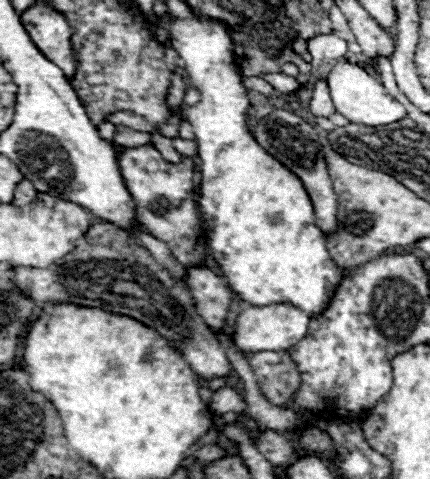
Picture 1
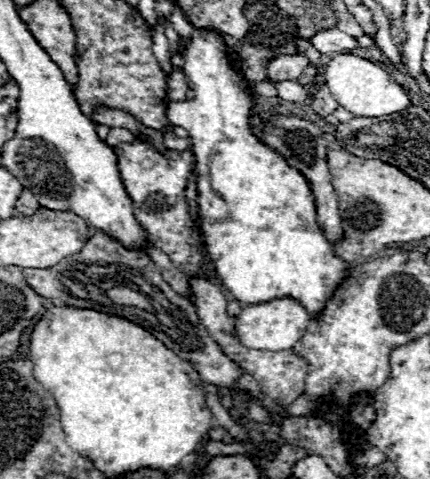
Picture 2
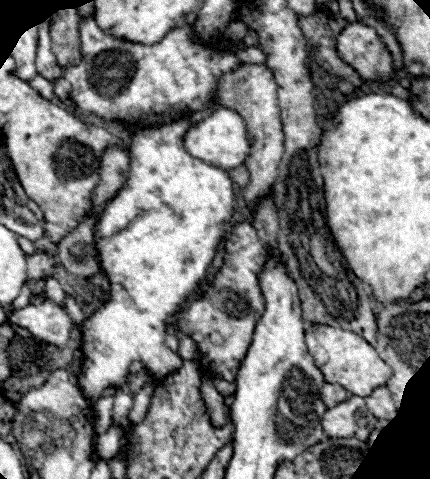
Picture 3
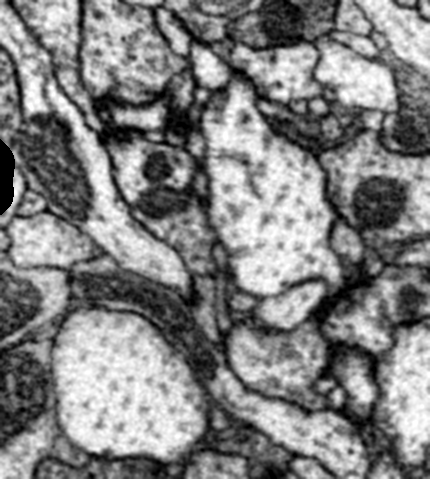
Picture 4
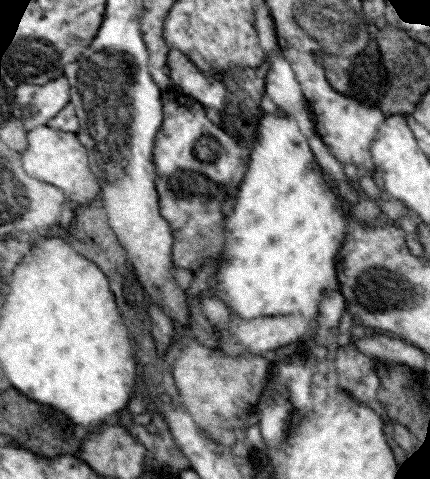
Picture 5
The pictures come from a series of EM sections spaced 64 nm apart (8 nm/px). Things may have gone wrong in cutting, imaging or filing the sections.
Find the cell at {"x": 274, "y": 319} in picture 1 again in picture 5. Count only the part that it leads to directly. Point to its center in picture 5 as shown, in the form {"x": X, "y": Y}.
{"x": 268, "y": 333}

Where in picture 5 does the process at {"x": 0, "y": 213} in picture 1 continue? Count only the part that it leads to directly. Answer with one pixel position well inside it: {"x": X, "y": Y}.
{"x": 55, "y": 158}

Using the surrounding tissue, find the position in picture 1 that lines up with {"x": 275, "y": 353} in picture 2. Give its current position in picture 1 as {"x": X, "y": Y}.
{"x": 276, "y": 353}

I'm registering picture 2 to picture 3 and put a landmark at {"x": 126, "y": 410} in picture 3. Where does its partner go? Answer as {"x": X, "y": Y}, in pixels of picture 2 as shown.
{"x": 172, "y": 52}

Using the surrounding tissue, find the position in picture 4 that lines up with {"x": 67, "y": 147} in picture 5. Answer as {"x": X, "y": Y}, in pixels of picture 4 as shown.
{"x": 46, "y": 226}

